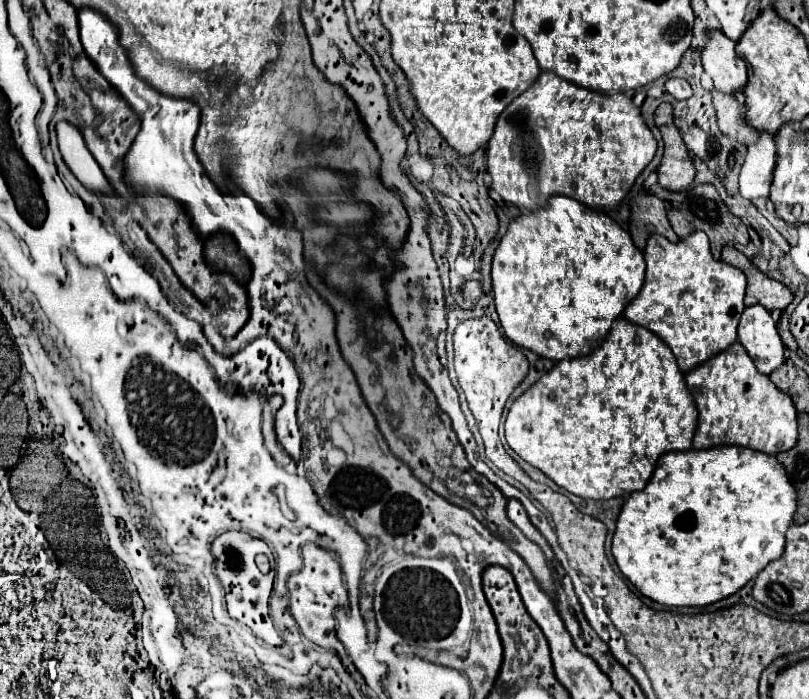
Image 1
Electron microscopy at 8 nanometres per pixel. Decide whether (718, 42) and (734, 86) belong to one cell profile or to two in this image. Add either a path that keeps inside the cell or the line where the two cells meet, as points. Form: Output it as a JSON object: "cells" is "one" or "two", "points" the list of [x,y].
{"cells":"one","points":[[735,83]]}

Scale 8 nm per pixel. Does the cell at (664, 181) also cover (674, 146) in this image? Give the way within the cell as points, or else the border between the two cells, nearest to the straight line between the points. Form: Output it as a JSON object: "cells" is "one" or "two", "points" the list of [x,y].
{"cells":"one","points":[[666,180]]}

